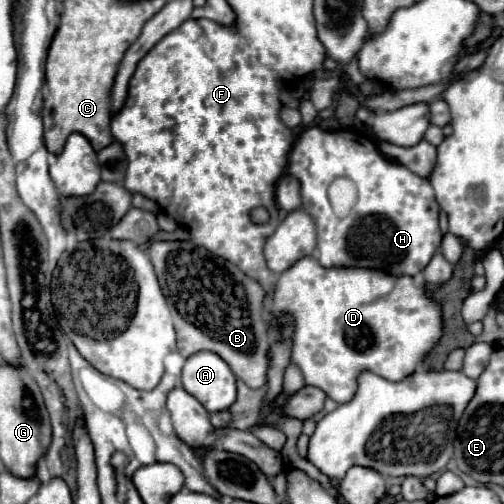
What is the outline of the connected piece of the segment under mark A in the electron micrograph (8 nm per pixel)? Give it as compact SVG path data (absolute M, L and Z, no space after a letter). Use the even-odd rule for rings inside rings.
M211 351L191 355L181 371L183 389L195 395L209 413L225 411L235 403L235 381L229 365Z

